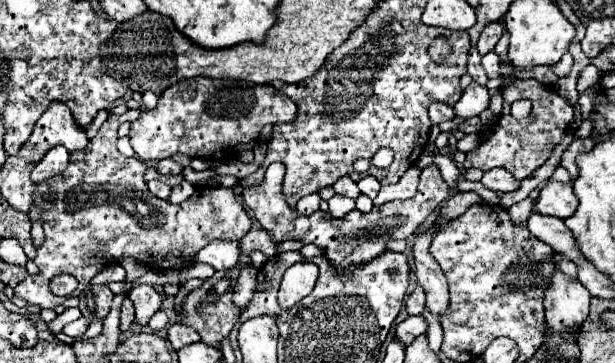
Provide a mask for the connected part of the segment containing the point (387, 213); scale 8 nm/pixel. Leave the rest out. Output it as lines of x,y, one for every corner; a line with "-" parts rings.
274,162
266,170
266,178
260,186
244,190
244,202
248,208
252,208
256,220
260,226
272,236
272,240
300,240
300,242
314,242
324,254
324,258
334,268
350,268
358,264
366,264
374,258
378,258
390,240
408,240
416,230
422,226
422,222
448,198
448,184
442,180
440,170
436,164
430,164
422,170
418,192
414,198
408,200
394,200
386,202
382,206
374,206
370,212
352,210
344,218
332,218
330,212
314,212
310,216
304,216
296,210
290,210
284,194
282,194
282,182
285,176
285,166
280,162

